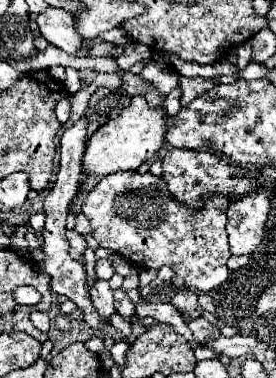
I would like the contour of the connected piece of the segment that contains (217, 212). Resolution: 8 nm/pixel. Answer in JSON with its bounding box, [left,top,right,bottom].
[80,171,230,293]

